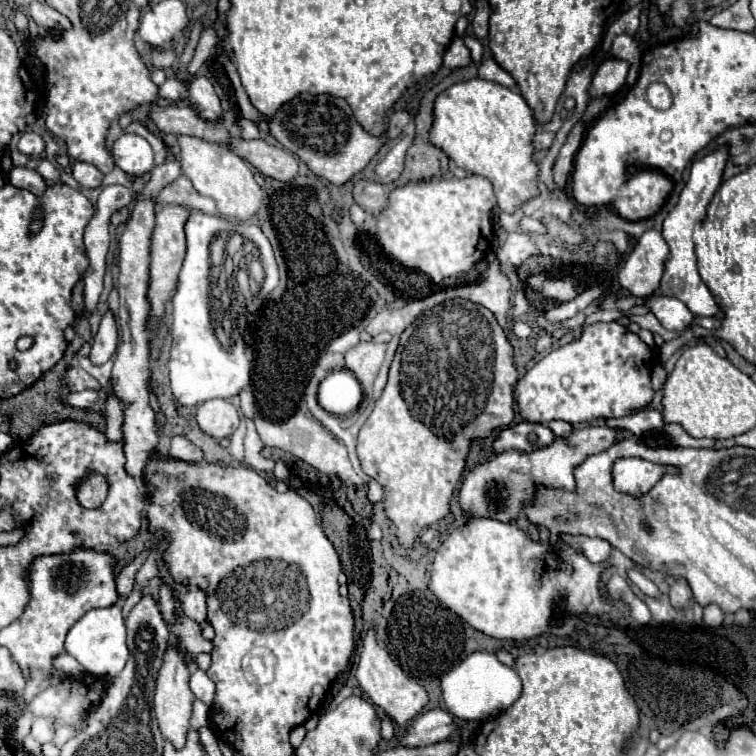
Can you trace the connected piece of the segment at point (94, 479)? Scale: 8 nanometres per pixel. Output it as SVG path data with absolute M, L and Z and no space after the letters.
M90 471L86 477L82 477L82 481L78 483L78 489L76 489L76 499L82 507L98 507L102 505L102 501L106 499L106 493L108 493L108 483L106 483L106 477L100 475L100 473L94 473Z

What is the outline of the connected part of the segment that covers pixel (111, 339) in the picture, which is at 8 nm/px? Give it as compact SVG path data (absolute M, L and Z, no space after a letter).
M108 311L102 317L100 331L96 333L96 337L92 341L92 351L90 351L88 359L92 361L92 365L102 365L116 353L116 345L118 345L118 331L116 331L114 317Z

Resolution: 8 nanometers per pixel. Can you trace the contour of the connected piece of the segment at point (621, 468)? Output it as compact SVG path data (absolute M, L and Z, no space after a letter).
M624 457L616 459L612 465L612 481L614 489L620 493L628 493L632 497L646 495L664 475L678 475L680 469L672 465L650 463L640 457Z

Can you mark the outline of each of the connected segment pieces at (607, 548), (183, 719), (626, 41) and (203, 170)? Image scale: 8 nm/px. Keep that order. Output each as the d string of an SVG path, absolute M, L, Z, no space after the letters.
M560 533L558 537L572 549L580 549L590 563L606 561L612 551L612 545L606 539L592 539L586 535L568 535L568 533Z
M166 649L166 657L162 661L162 669L156 679L156 695L154 695L154 711L158 719L158 727L162 737L174 745L174 749L182 749L186 743L186 733L190 729L192 701L194 693L188 687L190 669L186 669L186 661L182 661L182 653L174 653L174 649Z
M618 35L614 39L614 43L612 43L612 55L632 63L628 79L626 79L628 85L634 85L638 75L640 75L642 59L640 45L641 43L637 39L634 39L634 35Z
M178 137L180 141L180 163L182 163L181 171L184 177L188 177L194 185L194 189L200 195L206 195L210 199L216 201L218 213L222 217L228 219L236 219L236 221L250 221L256 211L262 205L262 189L260 185L254 181L254 173L248 167L248 163L244 159L240 159L238 155L234 155L230 149L222 147L222 145L214 145L208 141L202 141L198 137Z

